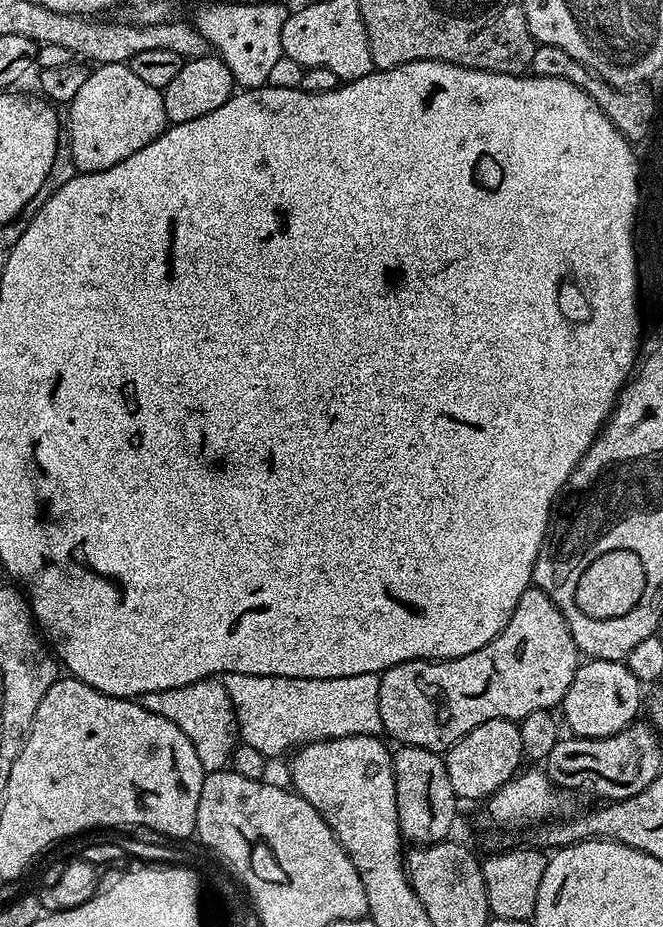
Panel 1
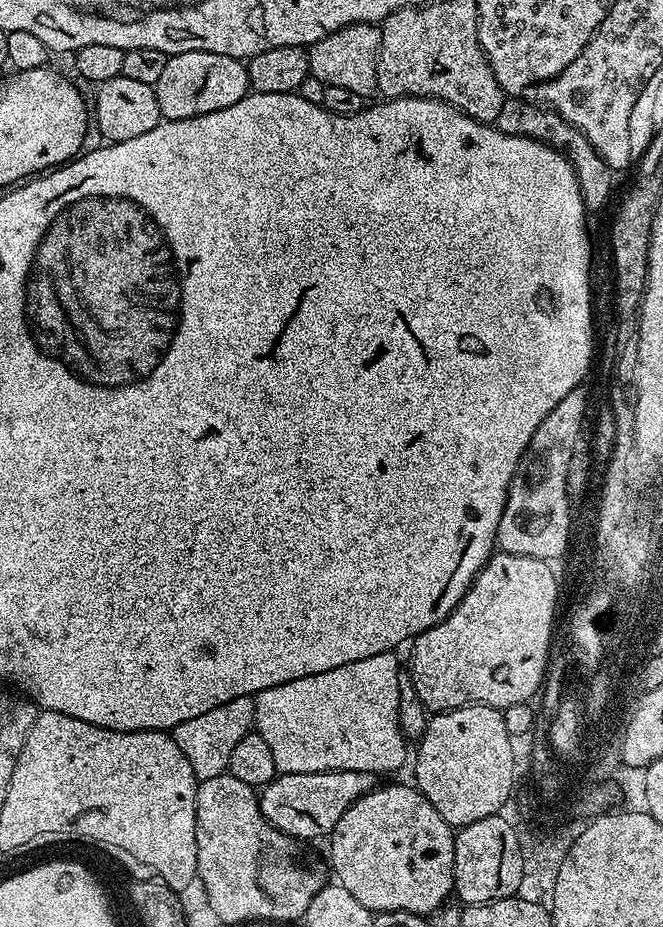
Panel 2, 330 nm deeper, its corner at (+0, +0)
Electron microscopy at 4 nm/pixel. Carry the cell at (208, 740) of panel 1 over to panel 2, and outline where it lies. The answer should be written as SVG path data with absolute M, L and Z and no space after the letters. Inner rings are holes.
M250 696L230 698L230 702L222 702L222 706L214 706L214 710L206 710L206 714L197 714L195 718L186 718L178 722L178 726L170 729L172 741L186 754L186 762L190 762L190 770L194 770L197 781L206 778L218 778L225 775L230 762L230 754L248 732L253 731L256 723L256 701Z

